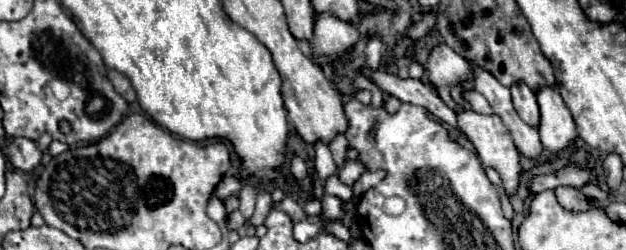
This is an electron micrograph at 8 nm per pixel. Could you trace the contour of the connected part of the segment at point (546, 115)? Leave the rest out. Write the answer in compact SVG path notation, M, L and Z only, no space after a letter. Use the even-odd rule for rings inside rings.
M541 88L537 92L537 102L541 108L541 144L549 152L561 152L575 146L577 126L573 124L573 116L569 108L565 108L565 102L561 100L557 88Z

